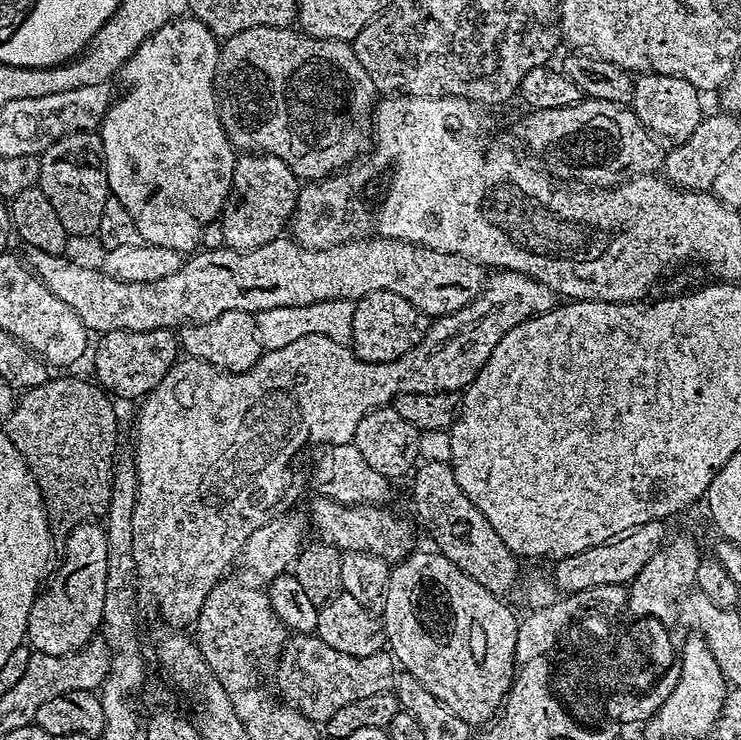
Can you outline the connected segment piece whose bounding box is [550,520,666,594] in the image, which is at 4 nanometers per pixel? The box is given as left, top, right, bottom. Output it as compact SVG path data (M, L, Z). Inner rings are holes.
M661 521L646 522L641 528L635 528L630 533L607 540L605 544L590 546L590 550L582 550L582 554L570 554L566 558L555 561L551 565L550 580L561 593L571 594L590 590L594 586L610 586L611 584L629 585L632 579L654 558L654 554L665 543L665 525Z

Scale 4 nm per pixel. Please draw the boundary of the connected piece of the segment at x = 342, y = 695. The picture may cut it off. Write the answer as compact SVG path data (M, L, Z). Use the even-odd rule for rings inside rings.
M315 634L293 635L287 641L275 664L276 684L280 687L281 692L279 695L286 698L288 704L315 722L327 722L334 713L342 710L342 706L347 706L350 702L358 702L358 698L366 698L369 694L379 692L392 692L398 675L398 665L387 651L381 650L369 656L342 654L334 650L334 646L326 646L326 642L322 642Z

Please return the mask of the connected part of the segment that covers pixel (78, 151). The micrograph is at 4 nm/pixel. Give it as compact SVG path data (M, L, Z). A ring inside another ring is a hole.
M99 131L75 132L50 146L40 153L39 188L46 198L50 198L50 206L58 213L62 226L69 237L96 236L98 222L102 219L102 209L110 198L108 175L104 173L104 153Z

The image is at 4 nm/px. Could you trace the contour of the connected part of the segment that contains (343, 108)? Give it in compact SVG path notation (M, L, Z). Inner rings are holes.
M256 26L254 30L242 30L242 34L227 37L221 43L218 66L216 67L216 101L220 107L220 121L222 122L222 130L226 130L226 138L237 153L263 154L282 158L282 162L286 162L286 166L290 166L290 170L301 181L324 180L327 176L345 171L369 151L374 105L377 100L378 90L374 86L370 74L366 74L366 70L362 70L362 62L358 62L351 43L347 40L316 40L313 36L304 35L295 27Z

